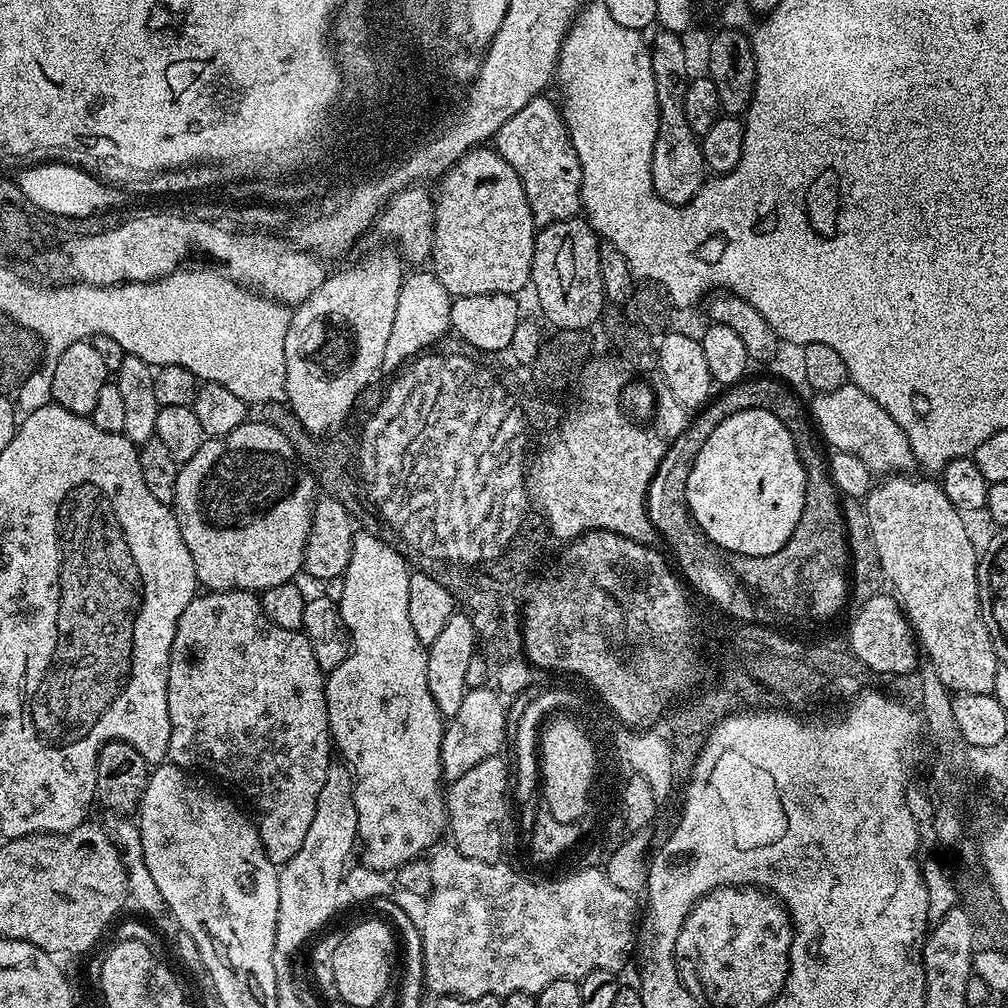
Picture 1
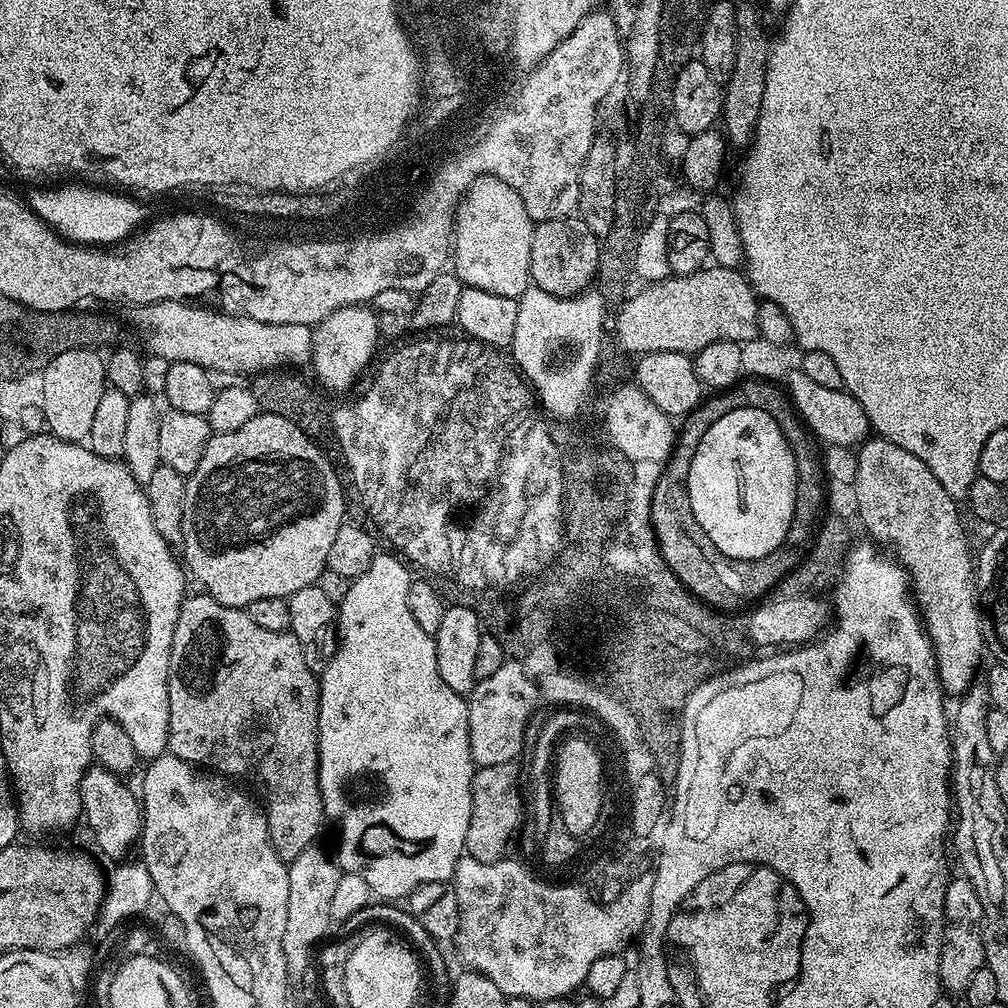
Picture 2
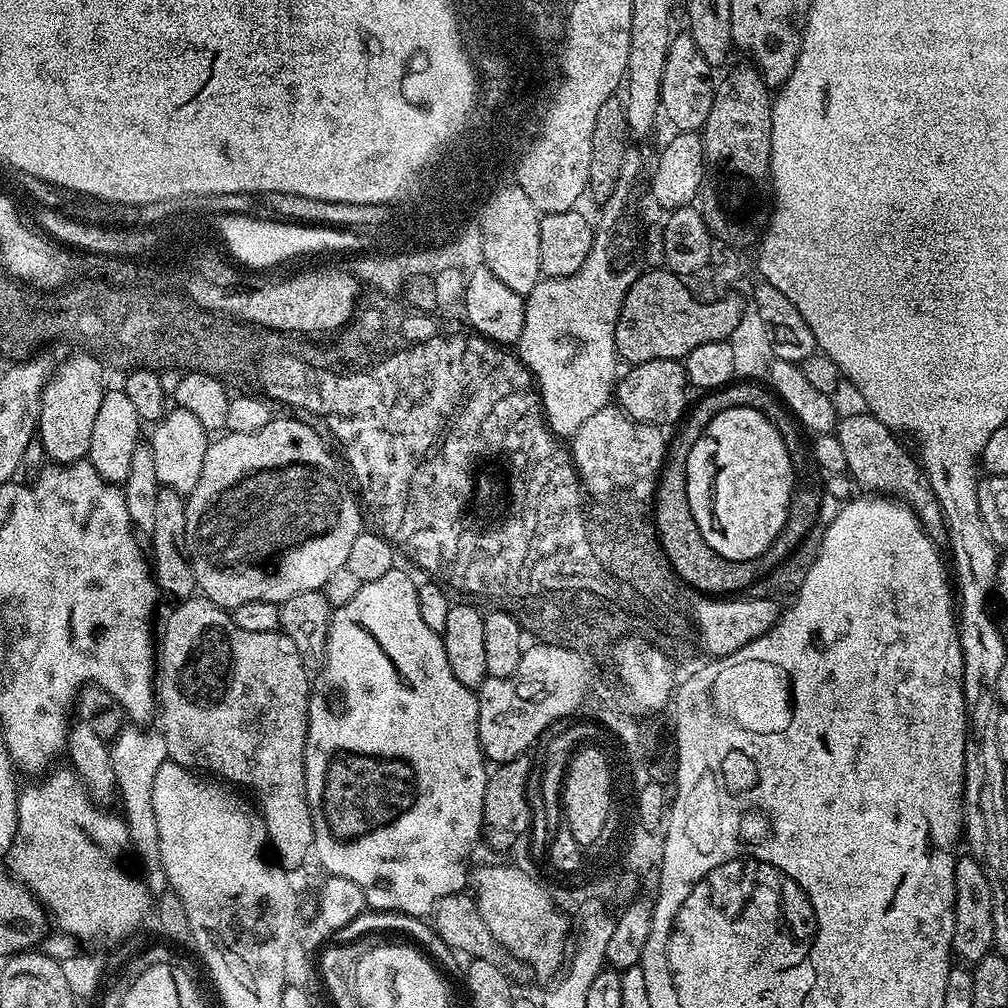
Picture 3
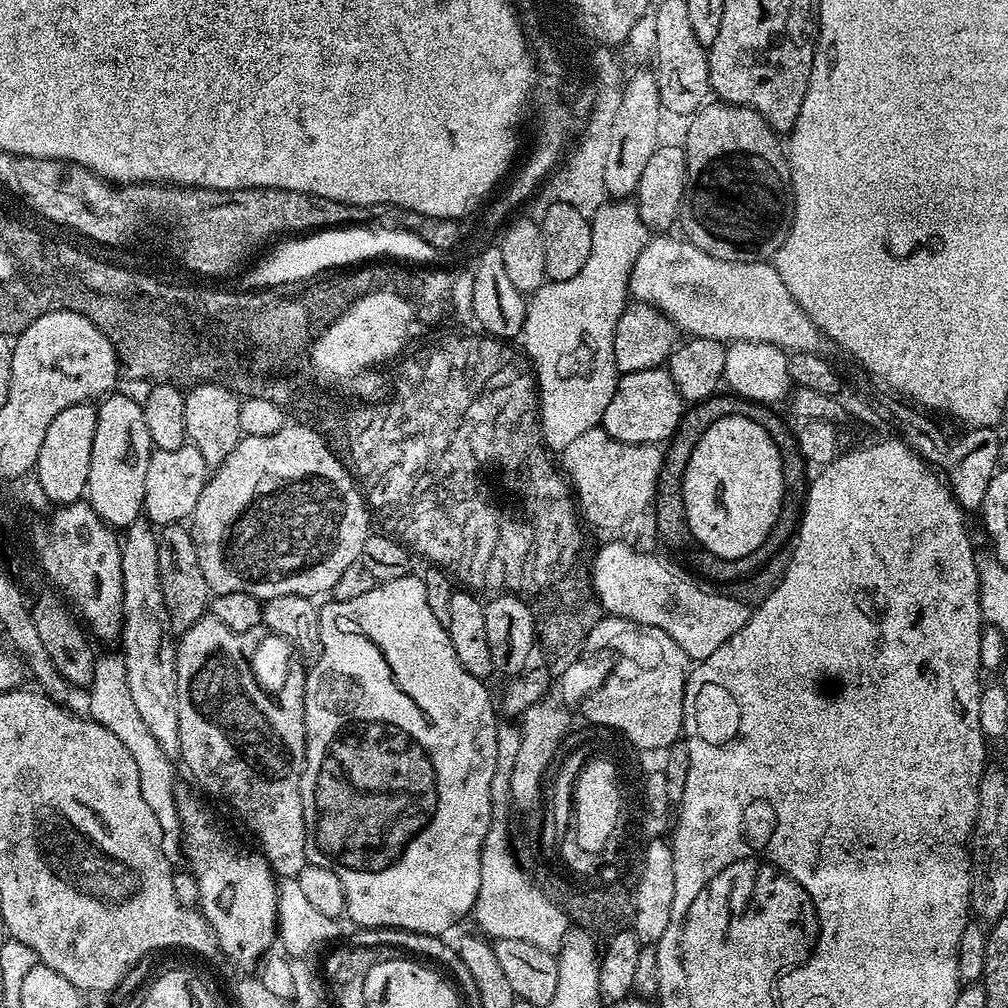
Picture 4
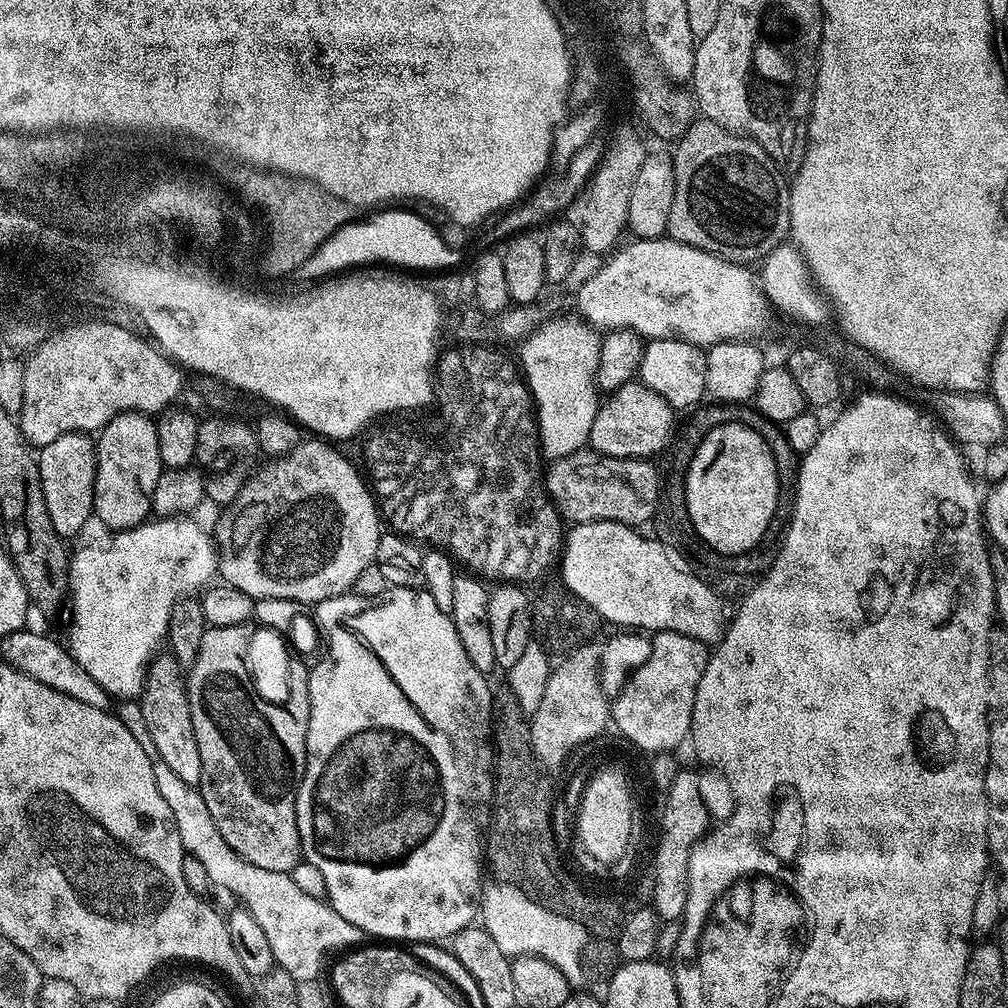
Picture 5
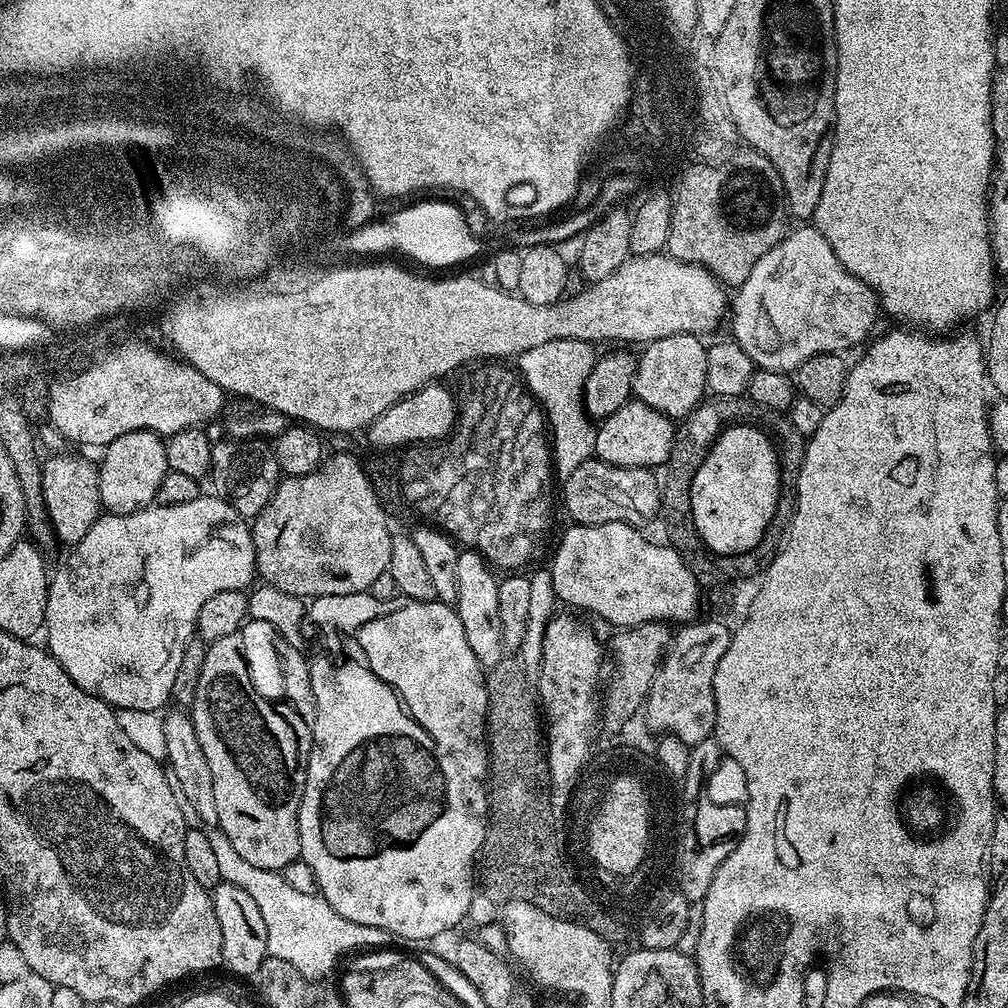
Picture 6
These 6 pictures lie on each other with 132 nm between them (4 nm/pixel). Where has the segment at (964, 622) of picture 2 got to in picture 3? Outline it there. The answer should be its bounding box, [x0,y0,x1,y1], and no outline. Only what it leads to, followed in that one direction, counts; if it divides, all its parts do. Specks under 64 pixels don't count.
[834,410,941,526]

